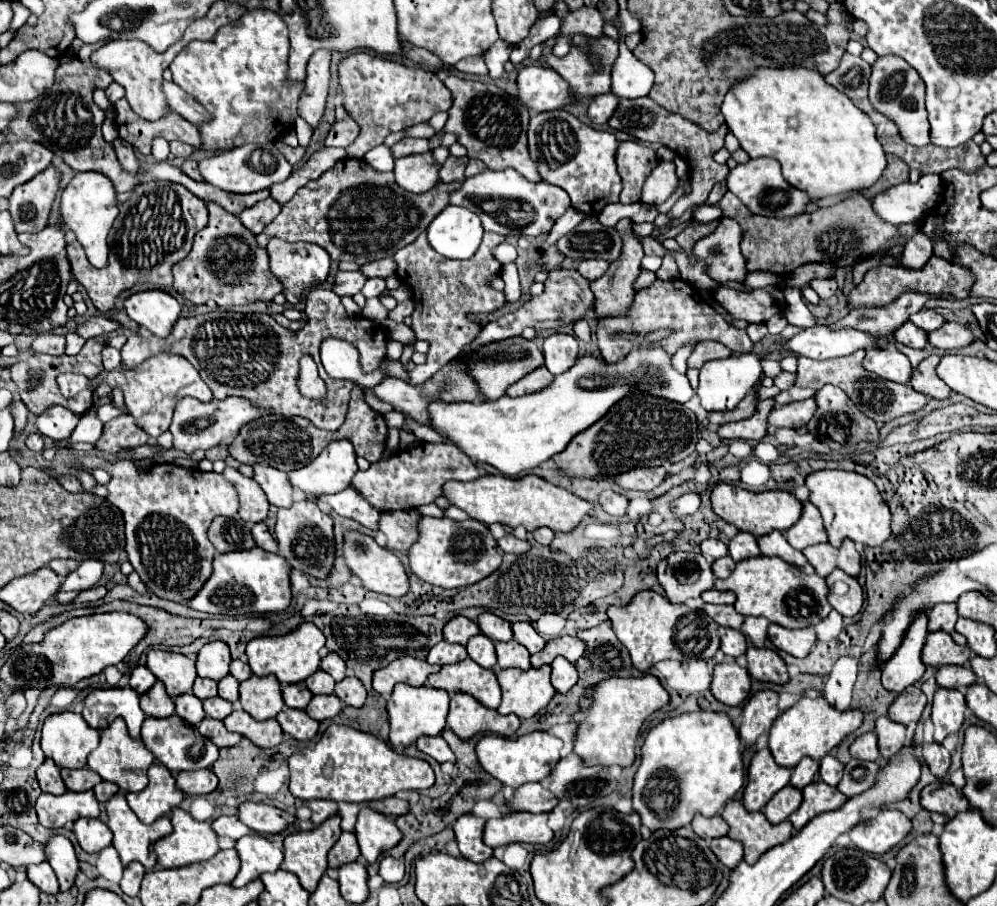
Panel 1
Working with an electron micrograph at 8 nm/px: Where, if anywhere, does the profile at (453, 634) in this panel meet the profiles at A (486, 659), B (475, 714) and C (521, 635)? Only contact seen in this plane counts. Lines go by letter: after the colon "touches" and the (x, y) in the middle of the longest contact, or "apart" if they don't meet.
A: touches (471, 636)
B: apart
C: apart

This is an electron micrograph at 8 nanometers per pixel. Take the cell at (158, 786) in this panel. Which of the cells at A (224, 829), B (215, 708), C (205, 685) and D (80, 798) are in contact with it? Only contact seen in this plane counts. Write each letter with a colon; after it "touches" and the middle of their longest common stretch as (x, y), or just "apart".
A: apart
B: apart
C: apart
D: apart

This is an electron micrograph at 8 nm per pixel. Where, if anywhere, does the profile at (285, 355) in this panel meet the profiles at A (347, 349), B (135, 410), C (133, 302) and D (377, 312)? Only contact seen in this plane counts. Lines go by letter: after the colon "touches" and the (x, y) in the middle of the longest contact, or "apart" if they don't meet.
A: touches (358, 361)
B: touches (179, 355)
C: touches (169, 332)
D: touches (370, 319)

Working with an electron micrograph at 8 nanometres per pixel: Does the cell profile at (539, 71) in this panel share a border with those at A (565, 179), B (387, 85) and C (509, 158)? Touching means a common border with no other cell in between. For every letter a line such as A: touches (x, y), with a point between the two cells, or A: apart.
A: touches (548, 110)
B: apart
C: touches (524, 105)

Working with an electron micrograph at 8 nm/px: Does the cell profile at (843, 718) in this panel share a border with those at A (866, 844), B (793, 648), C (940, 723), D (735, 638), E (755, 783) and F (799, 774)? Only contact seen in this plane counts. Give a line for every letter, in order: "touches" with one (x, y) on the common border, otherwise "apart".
A: apart
B: apart
C: apart
D: apart
E: touches (776, 761)
F: touches (804, 757)

